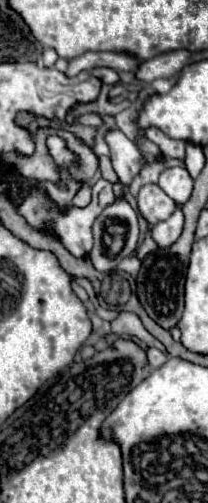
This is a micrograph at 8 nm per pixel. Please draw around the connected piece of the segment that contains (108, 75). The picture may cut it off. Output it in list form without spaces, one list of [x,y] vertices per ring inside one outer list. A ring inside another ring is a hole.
[[[95,67],[91,73],[93,73],[95,77],[101,77],[101,81],[107,83],[107,85],[115,85],[115,83],[119,81],[117,71],[115,71],[115,69],[109,69],[109,67]]]

